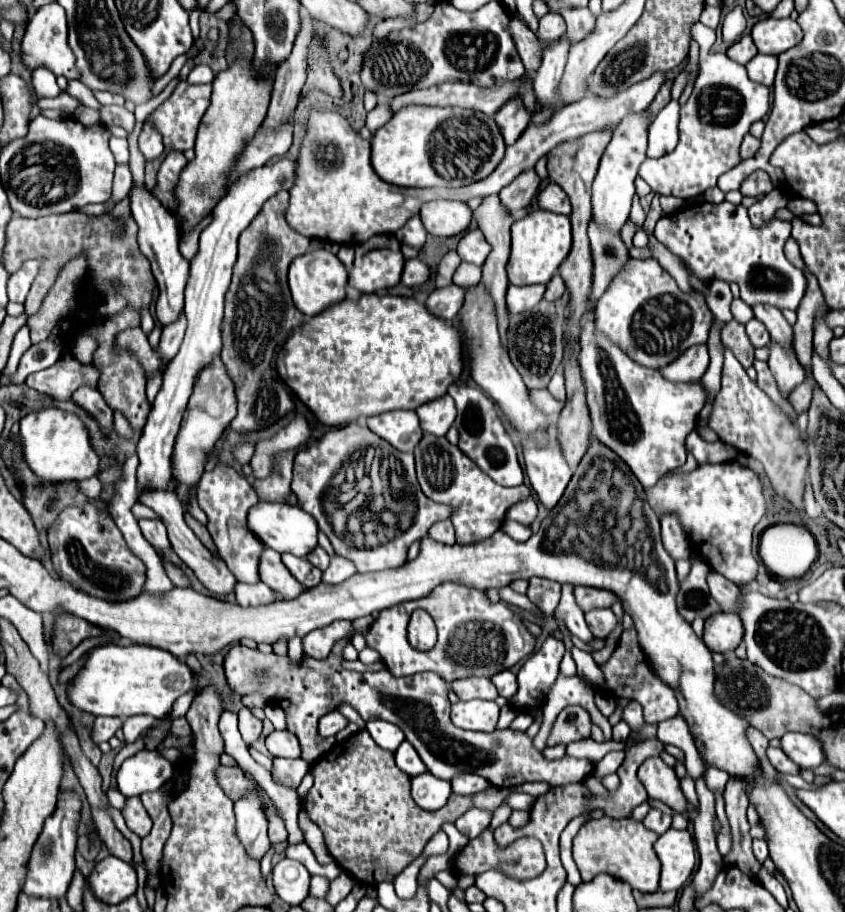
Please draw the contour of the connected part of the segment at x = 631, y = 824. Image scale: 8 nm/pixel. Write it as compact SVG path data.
M603 816L599 820L589 820L581 826L579 834L573 840L573 860L581 872L583 882L593 880L597 874L605 872L613 878L629 882L635 890L655 892L659 890L659 858L653 850L653 844L659 836L633 818L615 820Z

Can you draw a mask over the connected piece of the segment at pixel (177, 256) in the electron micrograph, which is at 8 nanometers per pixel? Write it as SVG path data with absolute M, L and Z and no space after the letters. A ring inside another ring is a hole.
M133 184L129 200L131 200L131 214L139 226L139 248L151 262L151 270L159 286L157 318L163 326L167 326L175 322L179 312L183 310L183 290L189 276L189 262L179 252L179 222L167 208L163 208L163 204L155 198L155 194L145 188L145 184Z

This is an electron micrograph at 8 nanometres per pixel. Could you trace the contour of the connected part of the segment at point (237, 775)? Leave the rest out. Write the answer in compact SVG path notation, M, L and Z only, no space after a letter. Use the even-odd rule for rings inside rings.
M221 766L219 772L217 772L217 776L219 776L221 788L223 788L223 790L227 792L227 796L233 798L233 800L239 800L239 798L249 790L249 784L247 784L247 780L243 778L241 770Z

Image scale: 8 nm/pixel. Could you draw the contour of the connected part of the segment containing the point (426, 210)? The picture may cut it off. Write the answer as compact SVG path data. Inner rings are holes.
M435 200L421 208L421 220L433 236L455 236L469 228L473 212L467 204L455 200Z

